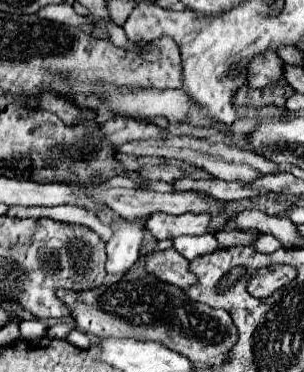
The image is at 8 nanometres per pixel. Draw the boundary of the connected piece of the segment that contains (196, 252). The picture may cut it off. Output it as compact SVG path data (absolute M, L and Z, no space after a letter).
M209 233L199 235L199 237L189 237L189 235L177 237L177 239L173 239L173 243L175 243L175 249L189 261L193 261L195 257L201 257L201 255L209 255L219 249L215 235L209 235Z

